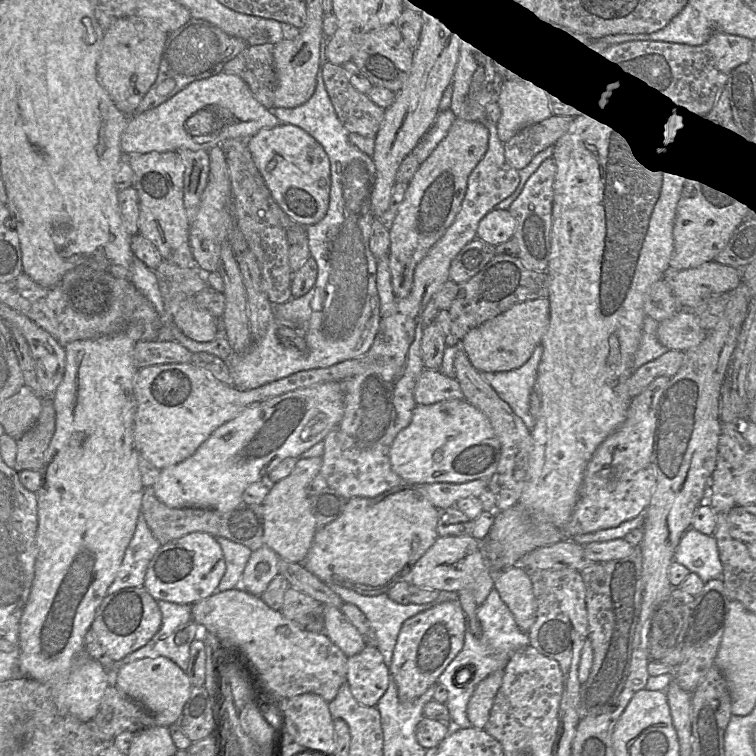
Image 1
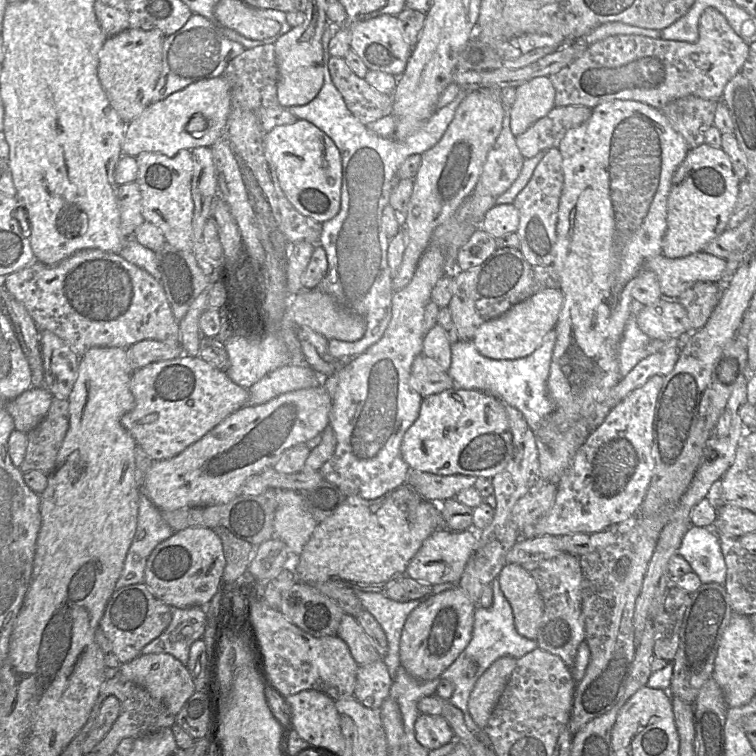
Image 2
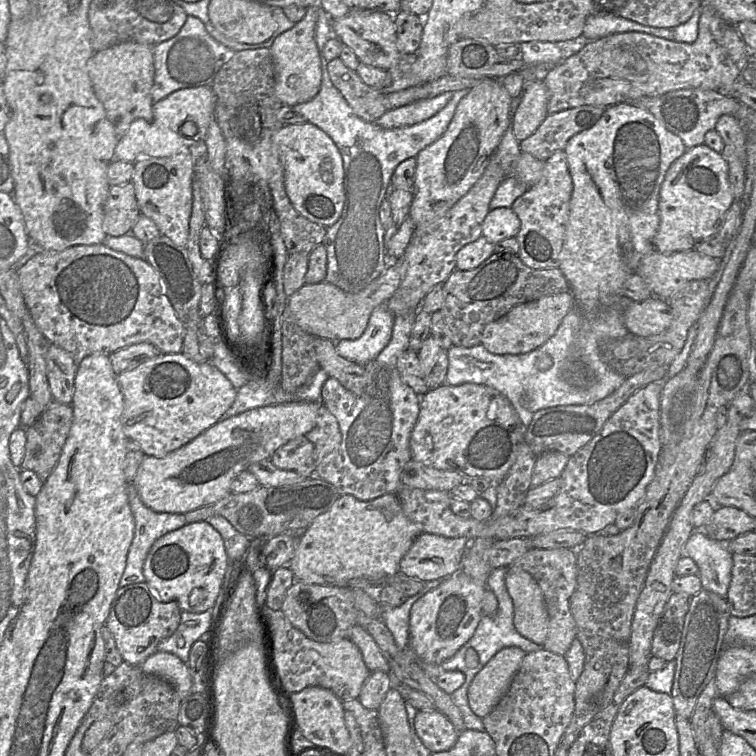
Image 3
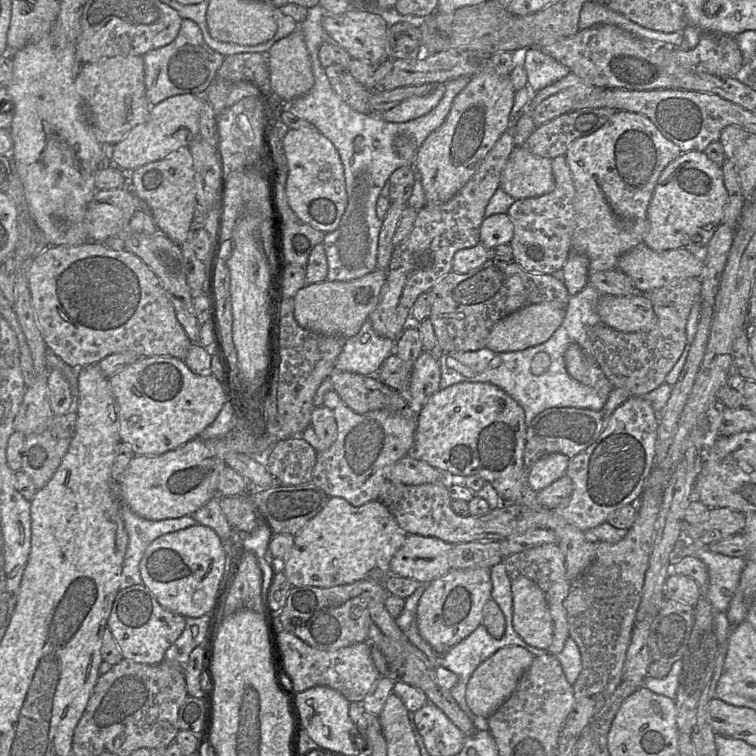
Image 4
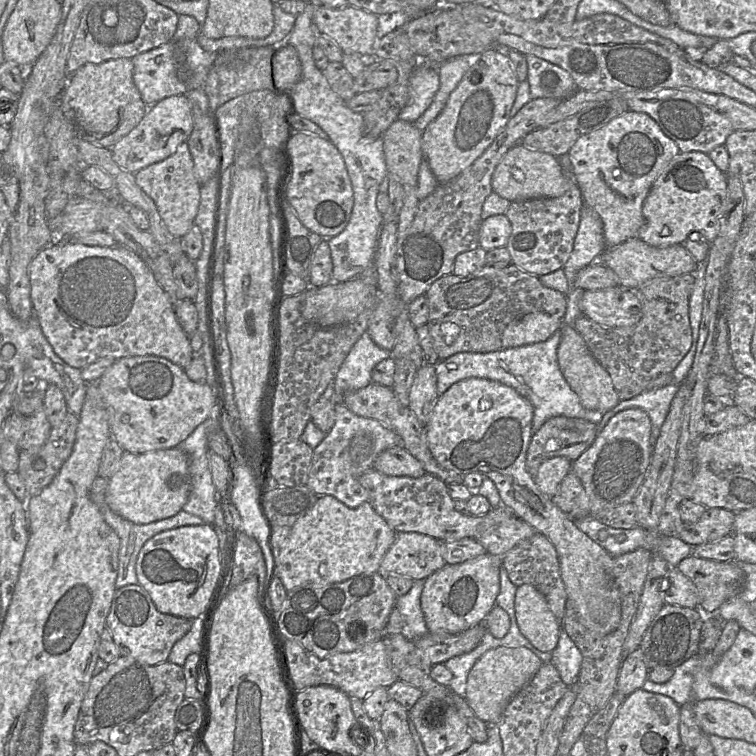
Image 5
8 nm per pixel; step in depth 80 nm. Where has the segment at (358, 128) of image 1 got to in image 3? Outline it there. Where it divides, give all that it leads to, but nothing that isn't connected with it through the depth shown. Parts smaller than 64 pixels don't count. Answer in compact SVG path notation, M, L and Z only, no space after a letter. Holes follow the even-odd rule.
M340 58L329 61L327 69L333 85L358 117L375 122L387 111L384 105L385 94L365 84Z

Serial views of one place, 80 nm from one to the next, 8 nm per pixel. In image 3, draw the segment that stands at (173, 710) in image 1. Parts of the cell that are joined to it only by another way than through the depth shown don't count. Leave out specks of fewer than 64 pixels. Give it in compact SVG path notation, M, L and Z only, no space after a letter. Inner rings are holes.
M157 651L149 656L140 668L146 674L167 681L182 698L192 694L192 678L188 666L172 653Z

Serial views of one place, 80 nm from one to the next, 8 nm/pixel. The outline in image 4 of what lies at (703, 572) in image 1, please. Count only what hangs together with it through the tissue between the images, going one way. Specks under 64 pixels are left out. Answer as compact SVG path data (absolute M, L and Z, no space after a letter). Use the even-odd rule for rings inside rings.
M686 539L675 544L674 560L682 554L692 554L707 566L709 580L704 596L716 612L726 613L738 587L746 559L713 552L708 545L694 544Z

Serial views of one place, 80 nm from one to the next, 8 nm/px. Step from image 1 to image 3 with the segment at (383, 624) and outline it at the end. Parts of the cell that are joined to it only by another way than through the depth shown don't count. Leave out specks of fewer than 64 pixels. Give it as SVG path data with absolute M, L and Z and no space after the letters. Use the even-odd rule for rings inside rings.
M441 579L424 581L422 589L414 596L408 597L400 606L380 605L380 619L392 633L399 649L405 649L409 644L409 619L412 606L425 593L439 586L441 582Z

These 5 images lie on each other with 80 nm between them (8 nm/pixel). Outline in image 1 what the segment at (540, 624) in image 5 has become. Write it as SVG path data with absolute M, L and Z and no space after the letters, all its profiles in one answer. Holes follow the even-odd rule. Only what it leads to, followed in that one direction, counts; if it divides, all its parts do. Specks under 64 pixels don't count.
M514 565L496 573L494 588L512 612L519 629L528 633L535 621L536 601L526 569Z

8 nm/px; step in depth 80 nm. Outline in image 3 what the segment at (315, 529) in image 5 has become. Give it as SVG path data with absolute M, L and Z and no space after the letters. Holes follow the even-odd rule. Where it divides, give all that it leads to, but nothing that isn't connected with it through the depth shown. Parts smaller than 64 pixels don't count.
M396 493L367 501L341 494L331 508L300 535L288 566L296 581L360 588L377 597L399 572L401 559L420 533L420 528L404 515Z

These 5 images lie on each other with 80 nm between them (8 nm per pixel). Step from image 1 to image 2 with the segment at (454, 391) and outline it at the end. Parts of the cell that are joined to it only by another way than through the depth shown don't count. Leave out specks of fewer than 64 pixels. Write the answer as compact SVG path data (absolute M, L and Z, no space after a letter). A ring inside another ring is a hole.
M418 355L411 366L411 386L422 397L440 393L455 387L447 372L432 364L432 360Z

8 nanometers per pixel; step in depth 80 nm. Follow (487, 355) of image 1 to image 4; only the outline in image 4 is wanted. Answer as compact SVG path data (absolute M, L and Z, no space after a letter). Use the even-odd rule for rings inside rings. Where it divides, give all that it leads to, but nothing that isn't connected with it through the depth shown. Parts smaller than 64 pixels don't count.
M549 302L532 304L517 310L498 321L490 330L486 347L494 352L520 351L548 340L561 325L565 309Z

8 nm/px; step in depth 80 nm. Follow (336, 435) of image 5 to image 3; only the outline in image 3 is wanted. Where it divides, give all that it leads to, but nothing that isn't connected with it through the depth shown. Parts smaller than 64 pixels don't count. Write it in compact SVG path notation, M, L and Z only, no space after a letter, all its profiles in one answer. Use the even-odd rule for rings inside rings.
M417 312L394 316L392 334L388 344L375 359L364 365L368 384L362 394L352 393L333 377L329 377L324 382L322 405L326 406L337 419L341 432L341 443L317 464L315 477L333 485L340 495L350 494L359 500L367 501L385 494L396 493L401 487L401 472L405 464L411 459L409 440L418 418L421 398L402 381L397 369L397 360L404 351L408 350L410 333Z

